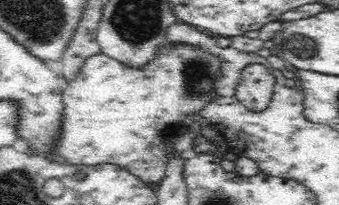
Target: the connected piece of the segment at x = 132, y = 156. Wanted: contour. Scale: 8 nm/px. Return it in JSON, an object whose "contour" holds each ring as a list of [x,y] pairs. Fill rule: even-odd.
{"contour":[[[166,38],[141,63],[122,62],[102,51],[86,57],[74,80],[65,84],[63,134],[59,145],[62,162],[72,165],[114,165],[135,176],[140,183],[154,186],[165,178],[168,164],[198,145],[207,123],[204,110],[220,98],[217,82],[222,78],[222,57],[202,45]]]}

